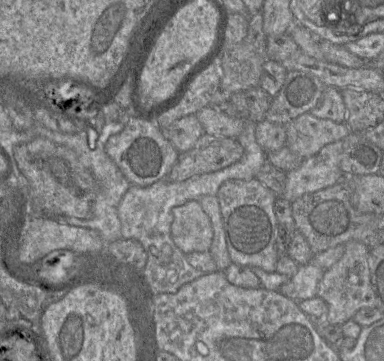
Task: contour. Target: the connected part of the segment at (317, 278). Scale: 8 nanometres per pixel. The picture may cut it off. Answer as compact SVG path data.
M315 264L301 265L297 273L291 276L278 291L284 296L299 302L317 297L318 286L324 273L325 269Z

